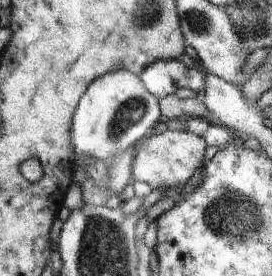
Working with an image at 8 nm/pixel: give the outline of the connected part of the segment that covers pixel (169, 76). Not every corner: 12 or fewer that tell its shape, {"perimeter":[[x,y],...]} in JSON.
{"perimeter":[[156,59],[139,76],[159,99],[205,90],[205,74],[179,59]]}

